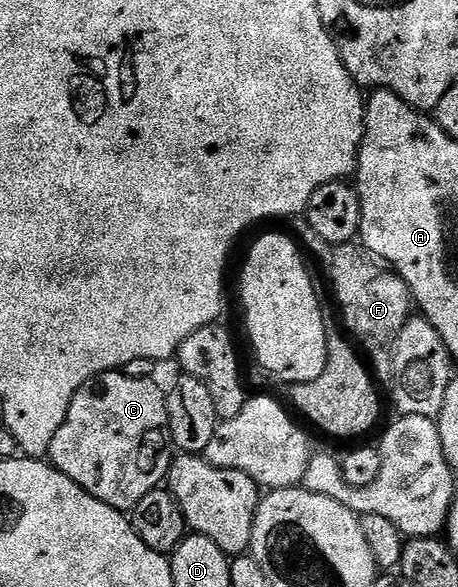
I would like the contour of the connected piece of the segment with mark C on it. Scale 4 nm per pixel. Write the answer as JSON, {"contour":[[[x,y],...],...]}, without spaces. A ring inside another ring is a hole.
{"contour":[[[122,371],[100,373],[94,380],[82,386],[81,389],[76,392],[74,399],[70,403],[68,414],[62,423],[62,427],[58,427],[54,439],[48,444],[48,457],[50,458],[51,464],[55,465],[60,473],[66,474],[71,481],[78,483],[78,487],[82,487],[87,493],[94,495],[94,499],[98,499],[102,503],[106,503],[110,507],[121,511],[131,511],[135,509],[138,502],[146,499],[146,495],[150,495],[150,491],[161,488],[162,482],[167,478],[168,469],[172,465],[173,456],[172,432],[170,431],[168,399],[165,390],[160,390],[159,383],[152,377],[131,377]]]}

